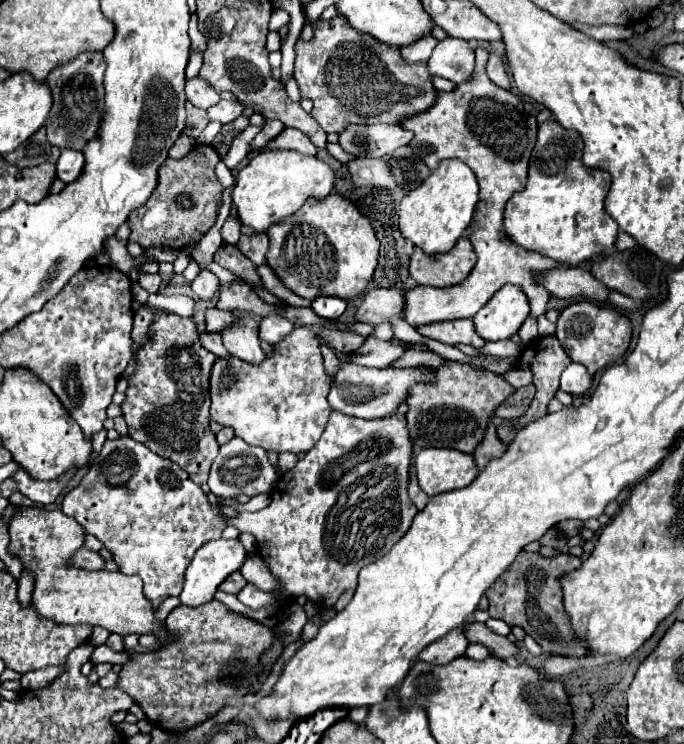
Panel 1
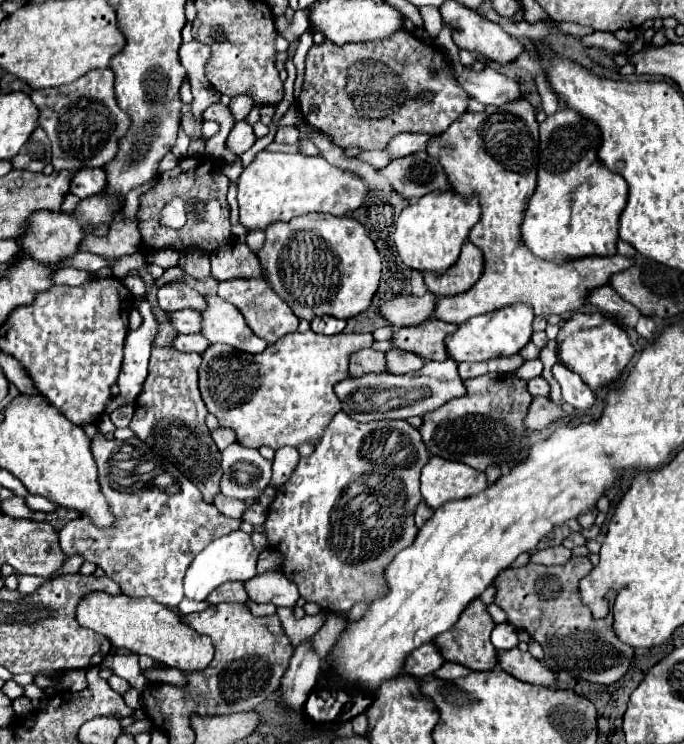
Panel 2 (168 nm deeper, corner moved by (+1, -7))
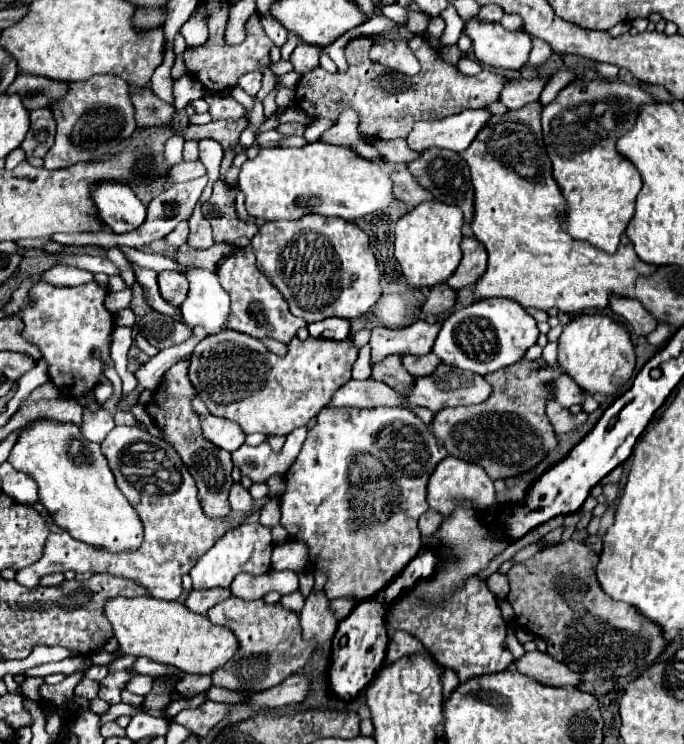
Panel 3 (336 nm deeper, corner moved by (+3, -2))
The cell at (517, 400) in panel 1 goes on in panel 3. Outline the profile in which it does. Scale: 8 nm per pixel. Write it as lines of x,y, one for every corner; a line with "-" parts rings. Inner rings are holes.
549,400
547,406
545,406
545,414
553,426
553,430
557,434
563,434
563,432
569,432
569,430
575,430
579,424
583,424
587,420
587,414
581,412
577,416
573,416
567,408
563,408
561,404

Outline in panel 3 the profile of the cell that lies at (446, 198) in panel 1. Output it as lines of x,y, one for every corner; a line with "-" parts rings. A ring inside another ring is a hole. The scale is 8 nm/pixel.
421,202
411,212
403,214
395,224
395,258
407,278
415,288
441,284
453,274
461,262
459,242
463,238
465,218
461,208
441,204
441,202

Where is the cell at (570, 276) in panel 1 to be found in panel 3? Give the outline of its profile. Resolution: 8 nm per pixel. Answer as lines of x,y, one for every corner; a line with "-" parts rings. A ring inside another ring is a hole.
611,294
609,308
615,314
623,316
633,326
633,332
637,336
647,336
653,330
653,326
657,326
657,320
635,298
619,298
617,294

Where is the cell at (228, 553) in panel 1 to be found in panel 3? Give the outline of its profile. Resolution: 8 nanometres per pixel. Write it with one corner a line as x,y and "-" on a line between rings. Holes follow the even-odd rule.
259,522
237,526
237,530
229,530
229,534
219,538
219,542
215,542
215,546
209,548
191,568
189,574
193,578
193,588
203,590
213,586
229,586
239,572
249,572
253,576
265,574
271,568
271,550
271,528
261,526

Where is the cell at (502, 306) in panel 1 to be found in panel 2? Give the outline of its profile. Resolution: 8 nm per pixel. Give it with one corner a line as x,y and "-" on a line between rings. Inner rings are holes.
513,303
509,307
497,309
487,315
477,315
475,319
459,325
459,329
451,335
447,335
447,353
453,361
463,363
463,361
489,361
497,357
509,357
519,353
533,335
533,311
525,303

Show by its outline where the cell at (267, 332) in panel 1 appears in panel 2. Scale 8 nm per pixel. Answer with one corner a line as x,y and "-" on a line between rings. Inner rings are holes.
255,277
255,279
229,279
229,281
221,281
217,287
217,295
229,303
233,303
245,317
247,327
259,335
261,339
265,339
267,343
275,343
277,339
281,339
287,333
295,333
299,319
295,317
295,313
291,311
291,307
287,307
287,303
283,303
283,299
279,299
279,295
275,295
275,291
271,291
271,287
265,283
263,277

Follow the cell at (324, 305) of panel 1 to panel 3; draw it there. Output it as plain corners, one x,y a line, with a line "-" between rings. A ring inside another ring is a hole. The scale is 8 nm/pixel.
325,318
321,322
309,324
309,334
315,338
343,340
349,336
349,320
345,318

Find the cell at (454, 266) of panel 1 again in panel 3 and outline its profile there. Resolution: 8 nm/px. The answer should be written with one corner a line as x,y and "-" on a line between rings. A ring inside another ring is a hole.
465,236
461,240
461,250
463,250
463,260
447,280
447,286
453,290
475,284
487,268
487,252
483,244
477,242
473,236

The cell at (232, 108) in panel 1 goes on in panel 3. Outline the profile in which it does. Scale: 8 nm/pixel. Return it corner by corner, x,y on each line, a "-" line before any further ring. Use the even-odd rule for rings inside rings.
247,72
237,82
249,96
255,96
261,88
261,72

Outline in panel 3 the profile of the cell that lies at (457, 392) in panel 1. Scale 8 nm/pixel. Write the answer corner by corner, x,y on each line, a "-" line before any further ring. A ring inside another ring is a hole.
543,358
521,360
513,366
485,374
491,384
491,396
473,406
443,408
435,414
431,428
437,442
455,458
479,464
489,478
509,478
531,470
549,450
557,446
557,436
545,418
545,382
561,376
559,368
551,368

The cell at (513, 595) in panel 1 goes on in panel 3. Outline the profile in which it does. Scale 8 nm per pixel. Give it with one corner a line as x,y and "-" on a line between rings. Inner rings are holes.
569,540
567,544
547,546
541,548
533,558
513,564
507,572
511,590
507,594
509,604
515,610
515,620
519,626
529,628
531,632
537,632
537,636
547,640
547,654
559,662
563,662
573,672
593,672
601,678
611,676
627,676
635,668
649,668
657,656
665,648
665,640
661,636
661,630
653,626
653,622
647,622
647,618
641,618
633,606
615,602
609,598
599,586
597,578
593,574
597,566
597,552
591,552
585,544

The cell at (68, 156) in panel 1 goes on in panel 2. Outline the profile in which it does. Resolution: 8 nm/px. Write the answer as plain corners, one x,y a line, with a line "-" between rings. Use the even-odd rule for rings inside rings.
81,169
73,175
71,193
79,199
99,195
107,189
107,175
103,169

